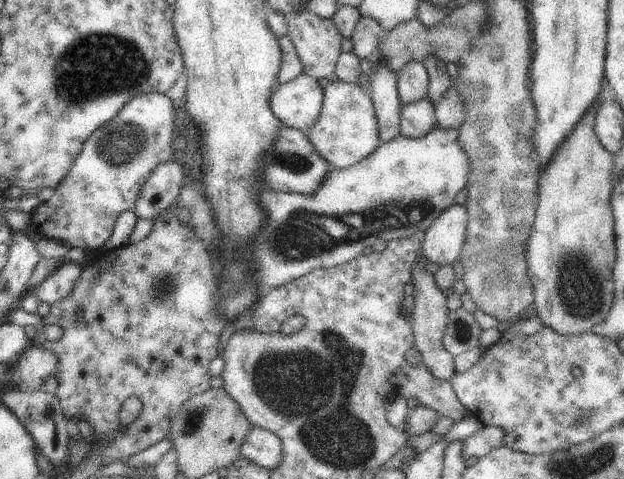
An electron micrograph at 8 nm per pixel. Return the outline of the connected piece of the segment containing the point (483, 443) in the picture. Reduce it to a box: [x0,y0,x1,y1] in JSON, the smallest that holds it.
[460,426,507,461]

